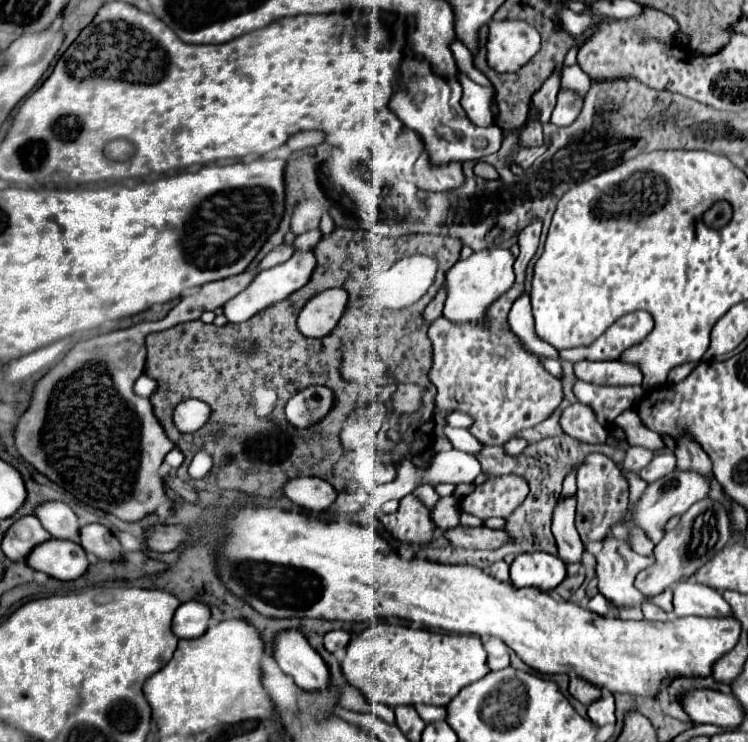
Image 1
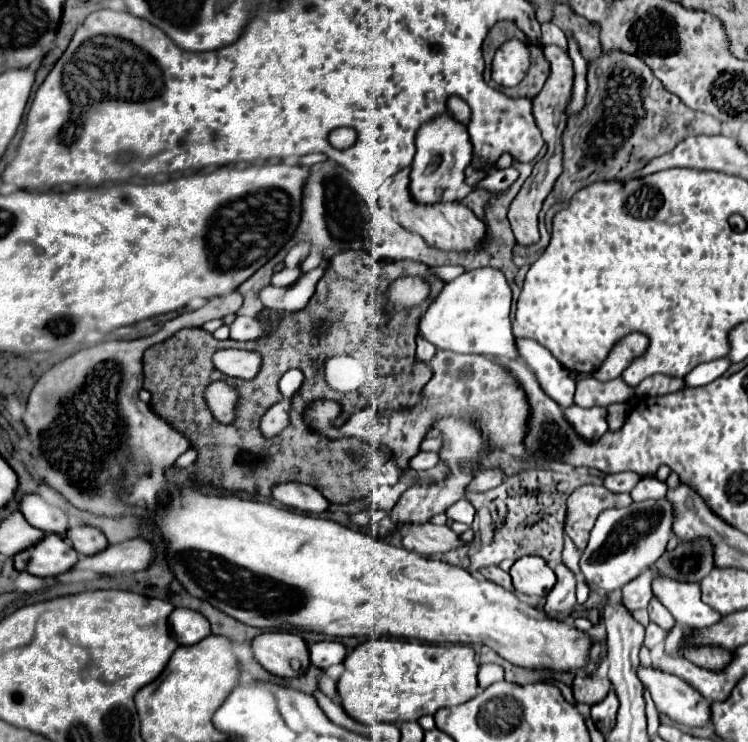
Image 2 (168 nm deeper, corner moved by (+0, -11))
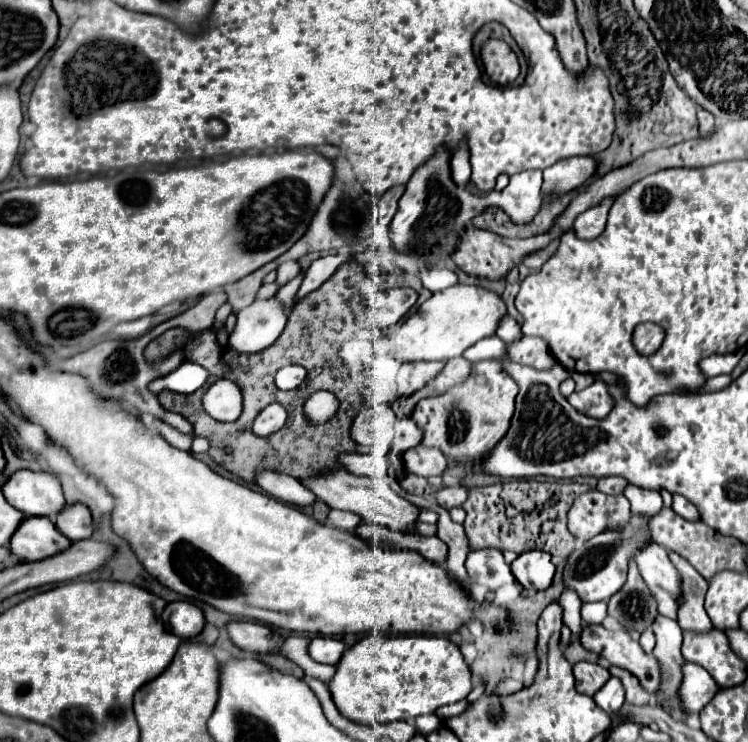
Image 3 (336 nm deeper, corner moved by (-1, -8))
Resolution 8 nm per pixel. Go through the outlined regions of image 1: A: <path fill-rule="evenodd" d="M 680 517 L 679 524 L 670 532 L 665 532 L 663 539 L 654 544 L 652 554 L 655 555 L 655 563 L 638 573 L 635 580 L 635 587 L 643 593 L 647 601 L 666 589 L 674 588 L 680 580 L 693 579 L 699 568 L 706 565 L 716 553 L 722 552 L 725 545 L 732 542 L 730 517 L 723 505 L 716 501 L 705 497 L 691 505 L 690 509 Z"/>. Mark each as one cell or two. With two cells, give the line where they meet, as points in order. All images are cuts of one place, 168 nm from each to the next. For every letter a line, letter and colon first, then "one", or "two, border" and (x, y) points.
A: one

